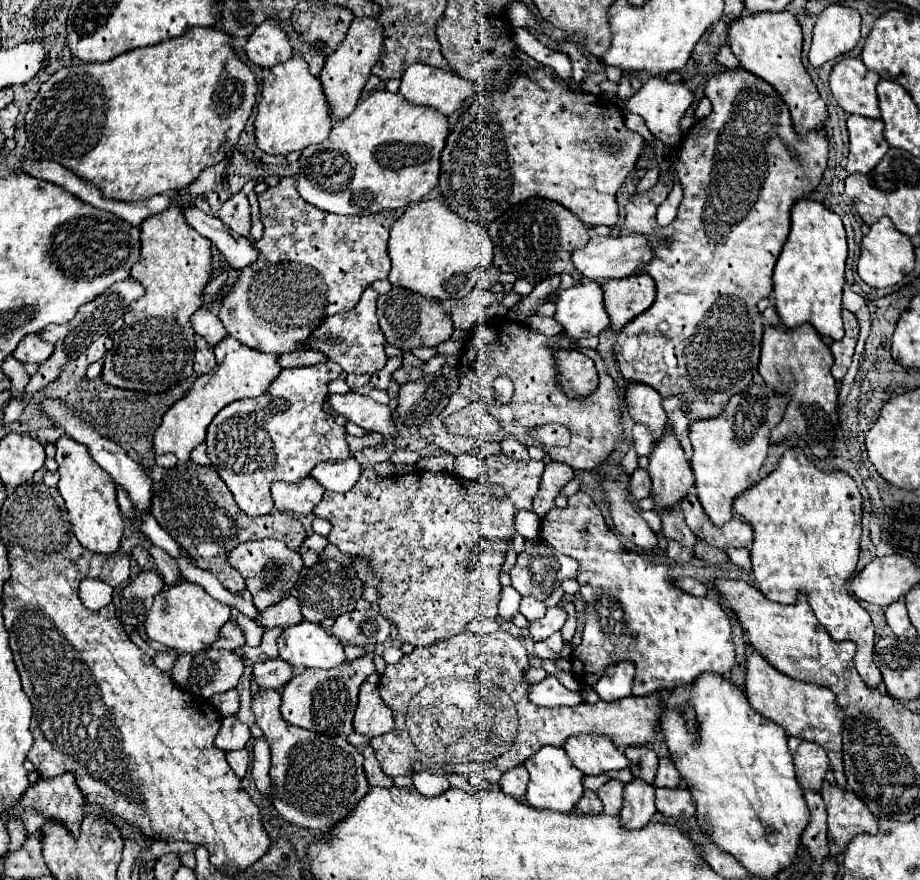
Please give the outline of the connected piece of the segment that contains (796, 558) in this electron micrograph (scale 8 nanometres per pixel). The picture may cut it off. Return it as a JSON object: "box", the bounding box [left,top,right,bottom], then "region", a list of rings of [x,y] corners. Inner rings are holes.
{"box":[734,449,882,687],"region":[[[788,449],[776,471],[736,497],[734,509],[754,529],[750,557],[758,589],[770,601],[790,605],[804,593],[834,641],[854,641],[858,675],[868,687],[878,687],[882,675],[872,661],[874,625],[866,609],[846,591],[846,579],[858,563],[862,535],[862,497],[856,483],[842,471],[832,475],[818,471],[802,449]]]}

